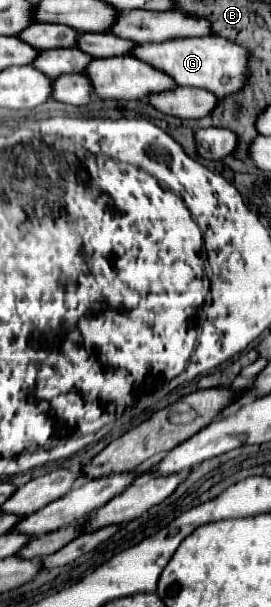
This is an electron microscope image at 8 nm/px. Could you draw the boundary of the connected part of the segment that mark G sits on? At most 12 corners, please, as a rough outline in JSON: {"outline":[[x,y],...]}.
{"outline":[[222,36],[136,46],[132,56],[218,98],[248,80],[250,52]]}

